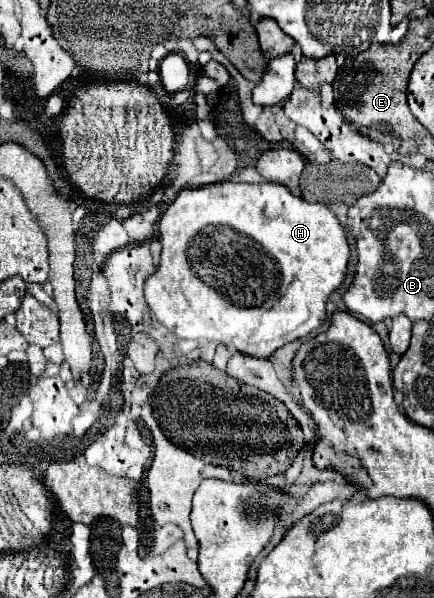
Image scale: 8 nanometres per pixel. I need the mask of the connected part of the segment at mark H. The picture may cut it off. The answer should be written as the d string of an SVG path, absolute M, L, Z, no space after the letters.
M224 181L224 183L214 183L206 187L188 187L182 189L176 199L168 205L168 209L162 213L158 221L158 231L160 231L160 243L162 243L162 255L160 255L160 265L158 269L146 279L144 285L144 295L148 307L154 311L158 321L168 327L172 333L176 333L182 339L206 339L206 341L216 341L226 347L234 347L236 351L252 357L262 357L266 359L272 355L276 349L280 349L286 343L292 343L294 339L306 337L310 331L318 329L328 313L326 313L326 303L330 295L344 283L346 271L348 271L348 261L350 261L350 243L346 239L344 227L338 221L338 217L320 203L308 203L302 197L292 195L284 185L278 183L234 183L234 181Z

